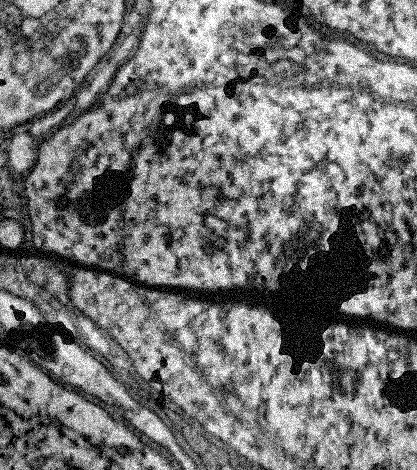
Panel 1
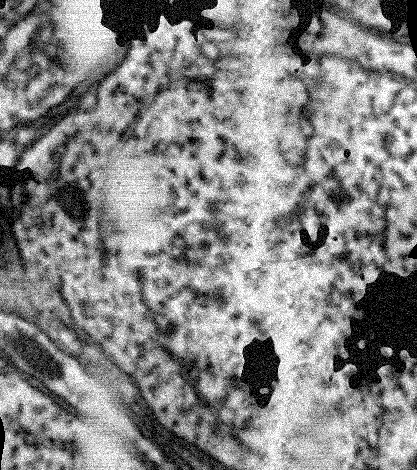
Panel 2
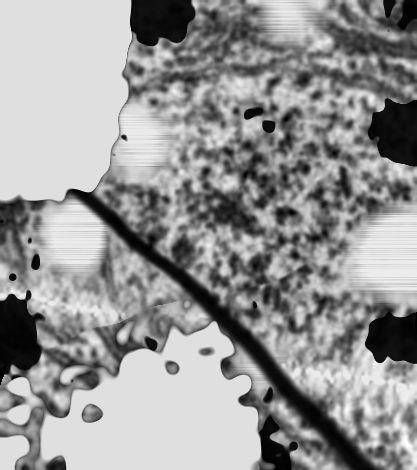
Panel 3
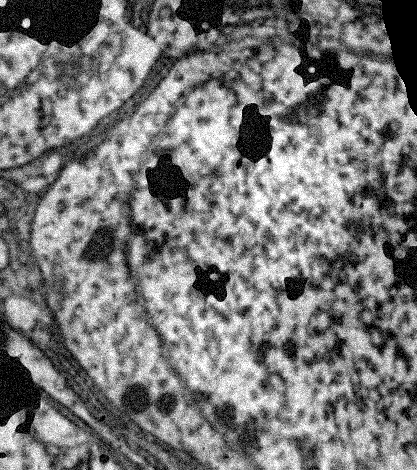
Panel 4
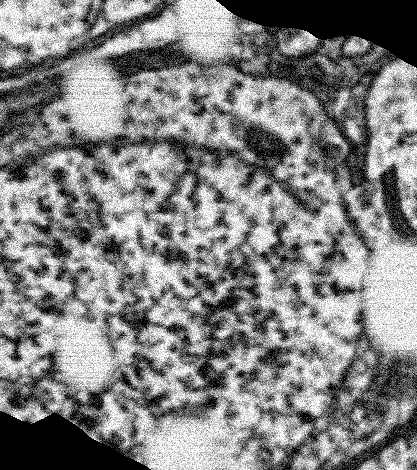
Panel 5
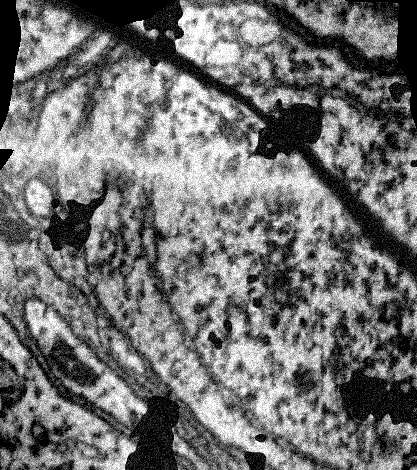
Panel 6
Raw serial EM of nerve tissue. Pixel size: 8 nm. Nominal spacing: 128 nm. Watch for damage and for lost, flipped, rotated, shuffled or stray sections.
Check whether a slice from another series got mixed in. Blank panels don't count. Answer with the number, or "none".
none

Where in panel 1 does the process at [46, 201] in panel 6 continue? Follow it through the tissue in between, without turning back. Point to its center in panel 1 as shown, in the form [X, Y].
[10, 232]

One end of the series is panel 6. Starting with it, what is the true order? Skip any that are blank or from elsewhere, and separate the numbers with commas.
6, 1, 2, 3, 5, 4

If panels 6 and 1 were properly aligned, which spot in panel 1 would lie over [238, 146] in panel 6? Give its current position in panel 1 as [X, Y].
[236, 174]

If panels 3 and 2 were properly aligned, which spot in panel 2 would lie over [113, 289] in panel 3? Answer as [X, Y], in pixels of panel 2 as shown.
[147, 309]

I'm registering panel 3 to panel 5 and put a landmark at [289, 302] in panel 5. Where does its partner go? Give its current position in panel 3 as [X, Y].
[204, 152]

